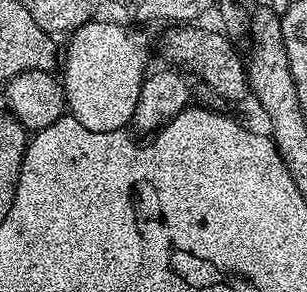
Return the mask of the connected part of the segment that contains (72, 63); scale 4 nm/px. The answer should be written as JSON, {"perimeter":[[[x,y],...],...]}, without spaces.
{"perimeter":[[[94,21],[70,32],[67,40],[71,40],[61,59],[65,107],[87,131],[121,131],[131,118],[136,118],[138,97],[149,71],[147,58],[151,55],[151,39],[143,31],[122,23]]]}

